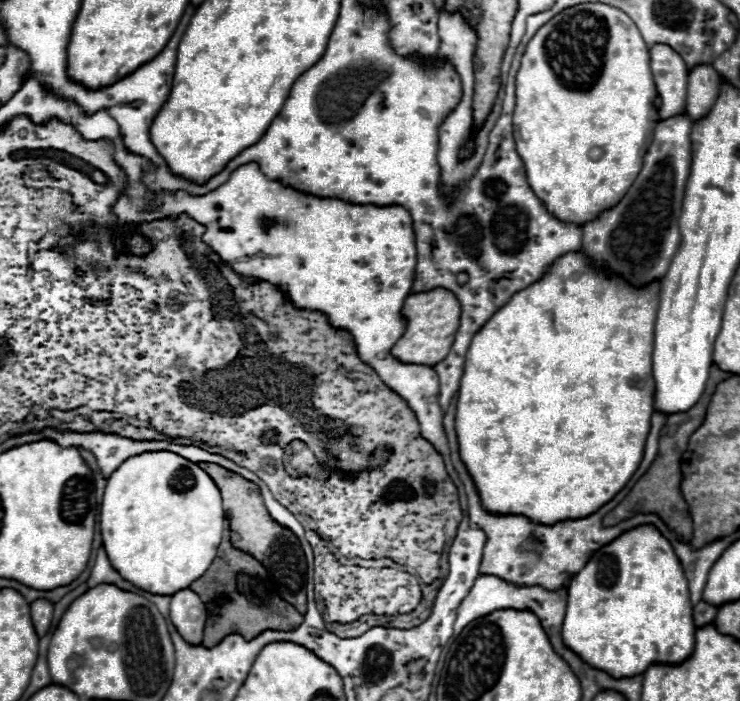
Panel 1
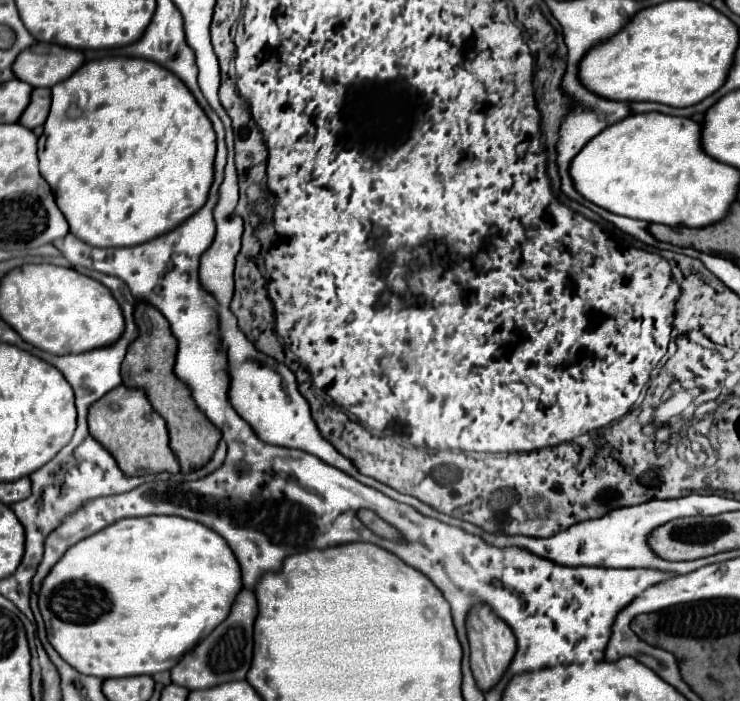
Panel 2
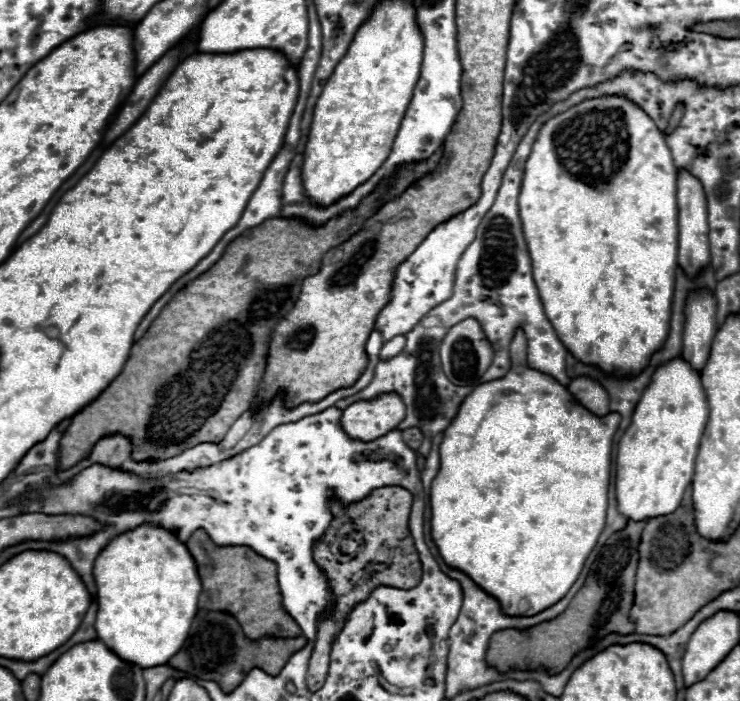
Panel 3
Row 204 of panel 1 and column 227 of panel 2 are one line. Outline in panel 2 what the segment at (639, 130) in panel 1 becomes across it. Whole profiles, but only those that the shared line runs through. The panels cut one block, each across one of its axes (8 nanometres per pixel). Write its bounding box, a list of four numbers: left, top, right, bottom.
[38,516,242,680]

